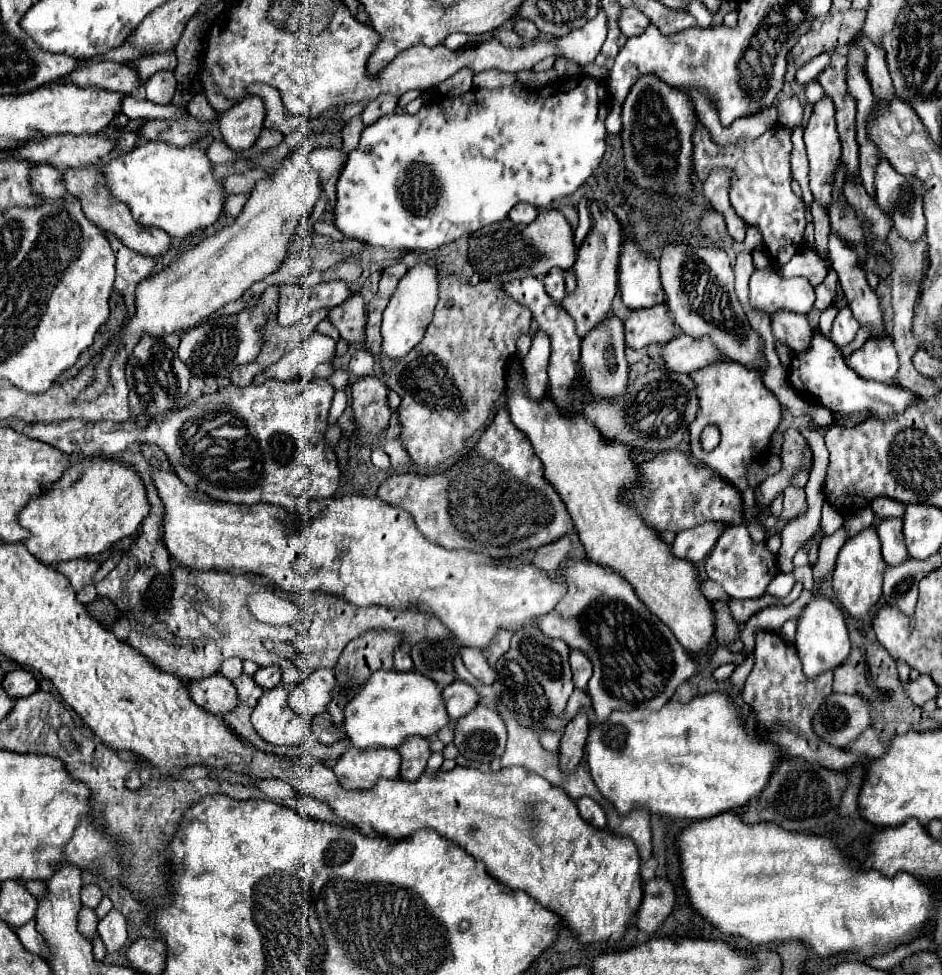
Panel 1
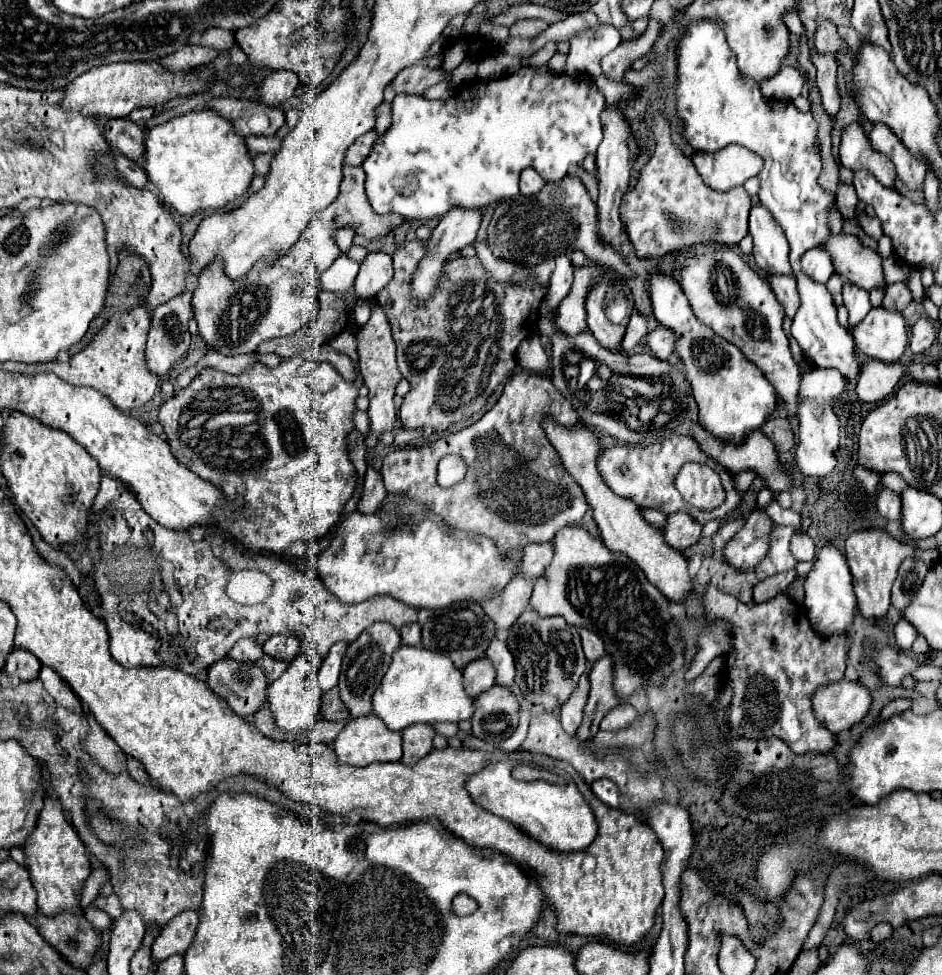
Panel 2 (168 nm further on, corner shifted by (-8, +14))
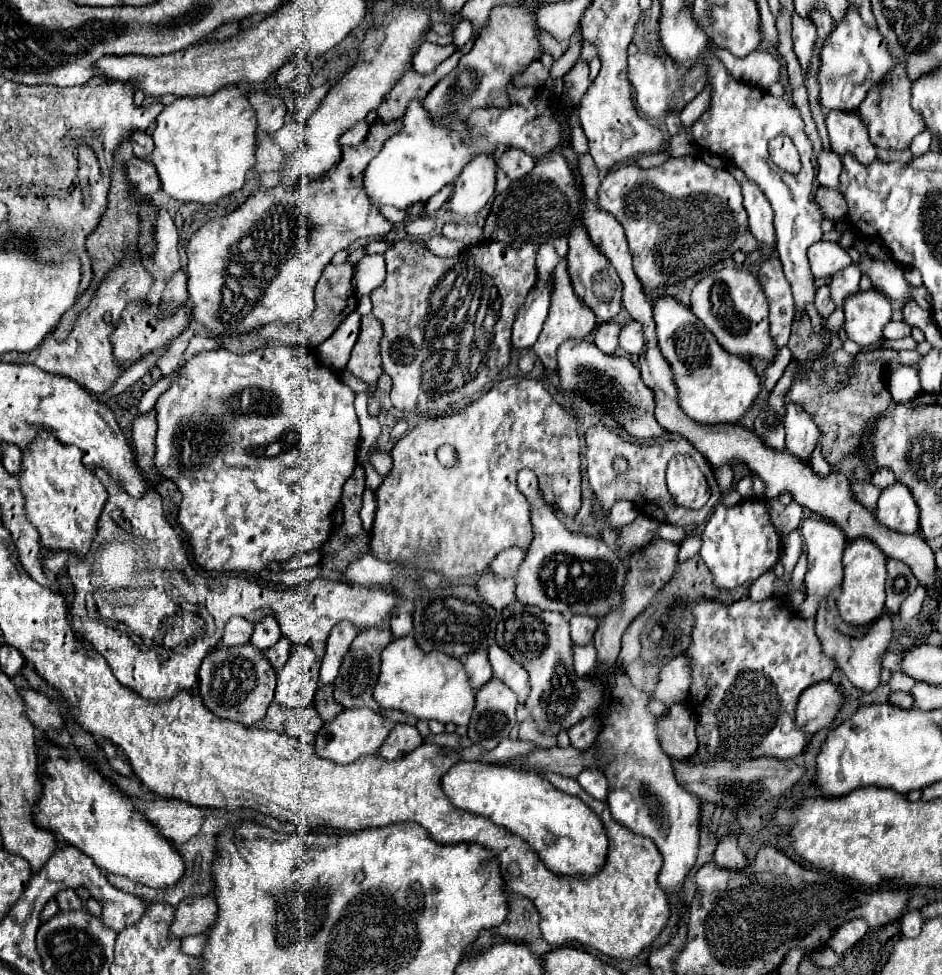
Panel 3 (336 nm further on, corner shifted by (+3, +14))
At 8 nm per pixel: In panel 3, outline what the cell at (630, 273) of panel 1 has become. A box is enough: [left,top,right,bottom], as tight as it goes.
[653,296,759,424]

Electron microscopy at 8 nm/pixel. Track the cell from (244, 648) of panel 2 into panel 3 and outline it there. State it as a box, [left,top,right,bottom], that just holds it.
[223,616,253,646]

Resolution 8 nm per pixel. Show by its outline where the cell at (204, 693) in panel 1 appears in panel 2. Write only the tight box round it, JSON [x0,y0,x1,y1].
[206,658,266,718]

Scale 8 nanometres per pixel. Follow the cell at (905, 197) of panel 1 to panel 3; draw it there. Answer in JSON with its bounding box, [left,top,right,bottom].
[859,60,925,150]

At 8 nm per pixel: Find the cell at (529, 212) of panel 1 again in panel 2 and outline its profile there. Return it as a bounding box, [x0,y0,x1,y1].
[520,168,544,196]

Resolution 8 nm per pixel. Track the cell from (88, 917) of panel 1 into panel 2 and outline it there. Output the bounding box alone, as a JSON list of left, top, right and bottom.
[84,904,112,932]

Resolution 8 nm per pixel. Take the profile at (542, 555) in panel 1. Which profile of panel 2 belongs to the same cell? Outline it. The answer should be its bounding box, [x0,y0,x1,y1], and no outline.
[522,542,554,578]

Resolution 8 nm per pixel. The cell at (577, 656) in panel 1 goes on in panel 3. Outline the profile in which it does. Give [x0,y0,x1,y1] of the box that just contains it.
[571,614,599,646]

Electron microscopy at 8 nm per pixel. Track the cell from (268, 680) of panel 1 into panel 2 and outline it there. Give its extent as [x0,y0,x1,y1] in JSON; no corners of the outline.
[264,636,300,662]

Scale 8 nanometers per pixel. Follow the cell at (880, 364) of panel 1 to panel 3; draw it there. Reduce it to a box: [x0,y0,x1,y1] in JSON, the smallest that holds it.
[845,288,891,346]

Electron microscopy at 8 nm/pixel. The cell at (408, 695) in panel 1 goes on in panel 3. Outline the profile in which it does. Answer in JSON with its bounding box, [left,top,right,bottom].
[373,634,475,726]

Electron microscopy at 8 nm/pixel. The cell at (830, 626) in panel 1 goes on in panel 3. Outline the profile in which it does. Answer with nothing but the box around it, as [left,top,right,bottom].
[799,520,847,618]

